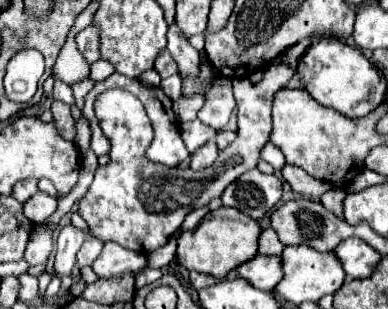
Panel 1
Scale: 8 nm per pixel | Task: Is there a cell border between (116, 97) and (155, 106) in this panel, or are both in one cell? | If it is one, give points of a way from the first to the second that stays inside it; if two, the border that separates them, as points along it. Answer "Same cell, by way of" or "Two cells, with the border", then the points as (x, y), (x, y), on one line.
Two cells, with the border (95, 115), (95, 99), (111, 87), (122, 87), (128, 92), (134, 93), (134, 96), (137, 96), (142, 101), (146, 114), (151, 120), (154, 134)

